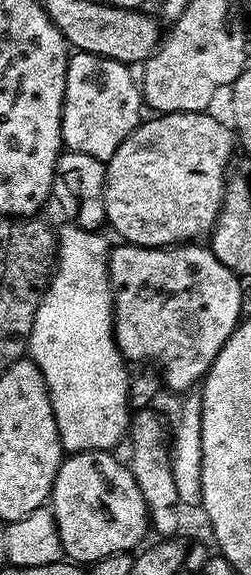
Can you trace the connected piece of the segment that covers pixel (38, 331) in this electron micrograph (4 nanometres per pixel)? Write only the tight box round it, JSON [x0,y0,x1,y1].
[28,222,132,453]

